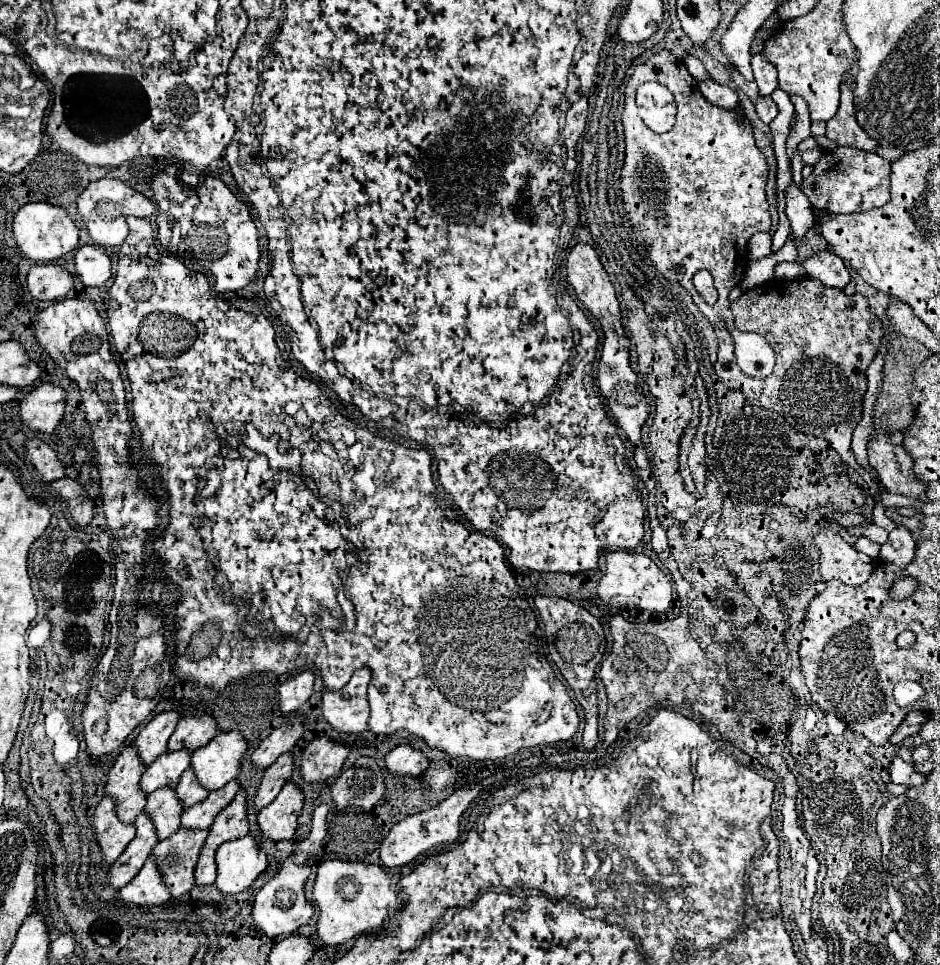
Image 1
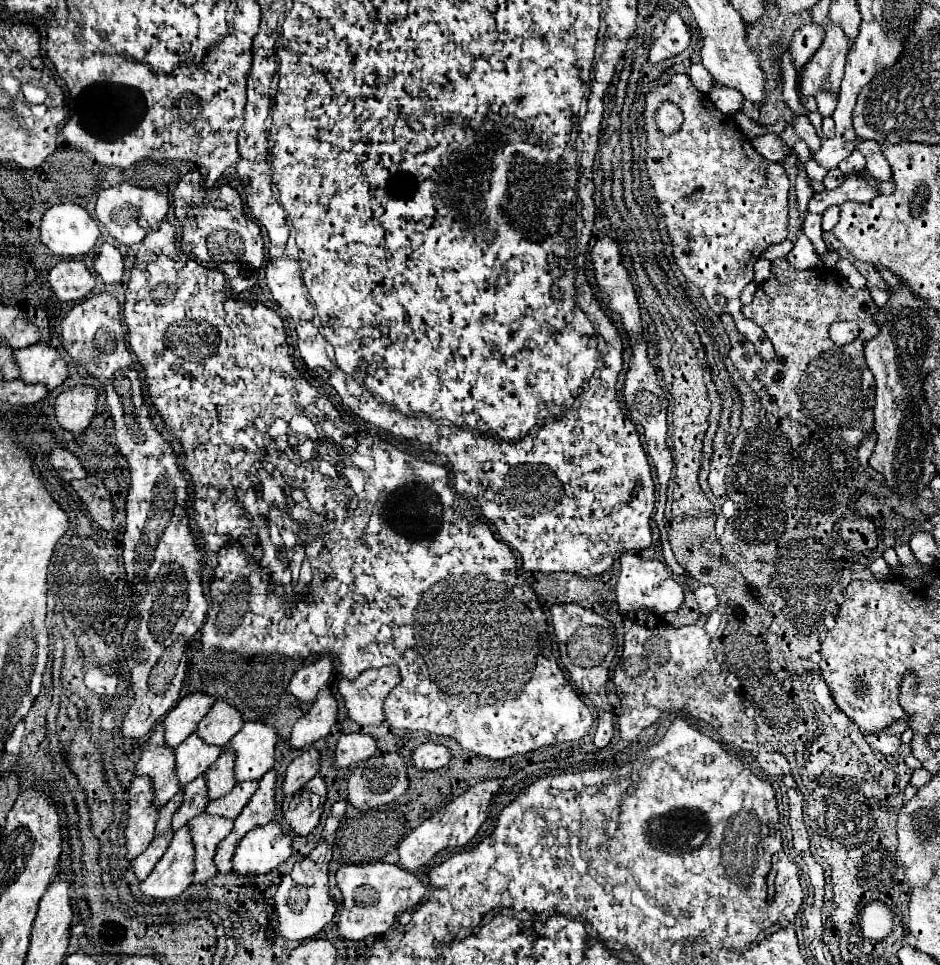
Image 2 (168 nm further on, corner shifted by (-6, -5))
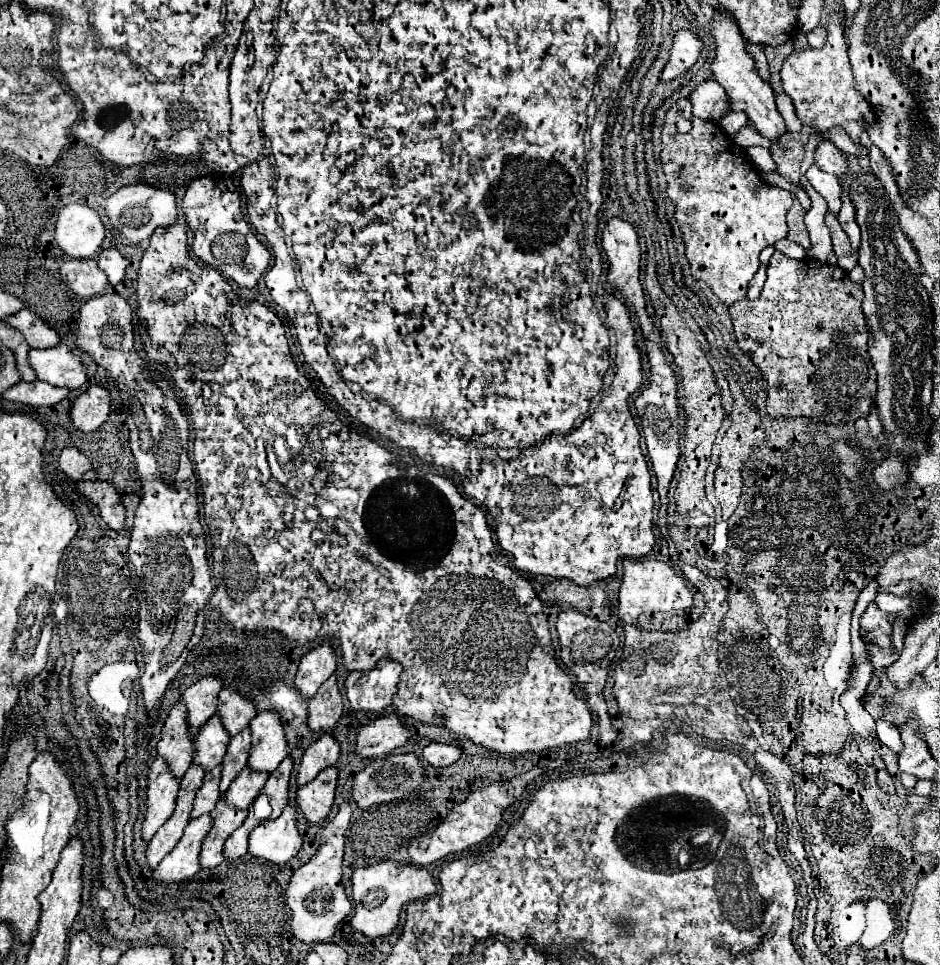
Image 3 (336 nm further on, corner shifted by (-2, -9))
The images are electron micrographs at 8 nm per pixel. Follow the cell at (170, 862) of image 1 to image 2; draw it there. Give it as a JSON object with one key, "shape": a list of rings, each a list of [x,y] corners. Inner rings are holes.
{"shape":[[[199,814],[187,824],[187,828],[195,846],[195,872],[191,884],[201,884],[217,874],[213,864],[215,848],[231,832],[233,820]]]}

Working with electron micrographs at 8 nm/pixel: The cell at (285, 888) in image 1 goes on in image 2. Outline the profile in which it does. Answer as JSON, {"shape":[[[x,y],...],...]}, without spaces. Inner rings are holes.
{"shape":[[[315,850],[303,860],[295,862],[293,870],[287,876],[283,876],[281,884],[277,886],[275,912],[279,920],[279,930],[287,940],[313,938],[321,928],[325,928],[333,920],[335,902],[329,898],[329,888],[327,888],[329,860],[331,856],[319,856],[319,852]]]}

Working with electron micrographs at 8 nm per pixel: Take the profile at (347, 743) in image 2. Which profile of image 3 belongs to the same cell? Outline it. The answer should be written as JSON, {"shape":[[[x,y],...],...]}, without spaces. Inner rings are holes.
{"shape":[[[389,712],[365,724],[357,736],[357,754],[363,758],[375,758],[391,754],[411,738],[409,728],[397,712]]]}

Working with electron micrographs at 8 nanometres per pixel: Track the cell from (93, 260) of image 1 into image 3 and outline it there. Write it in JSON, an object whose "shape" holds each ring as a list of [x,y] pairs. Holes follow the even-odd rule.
{"shape":[[[107,248],[99,254],[97,258],[97,266],[107,274],[109,284],[119,284],[119,280],[125,276],[127,270],[127,260],[121,256],[119,250],[115,248]]]}

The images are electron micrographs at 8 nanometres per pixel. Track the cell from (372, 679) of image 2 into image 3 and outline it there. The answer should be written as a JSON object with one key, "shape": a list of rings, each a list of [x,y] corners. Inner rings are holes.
{"shape":[[[381,658],[369,672],[351,672],[345,680],[345,692],[351,706],[373,714],[385,712],[399,690],[399,674],[401,664],[389,658]]]}

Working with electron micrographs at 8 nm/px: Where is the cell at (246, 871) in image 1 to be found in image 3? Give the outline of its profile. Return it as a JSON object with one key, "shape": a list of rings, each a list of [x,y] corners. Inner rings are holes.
{"shape":[[[287,806],[279,818],[267,820],[267,822],[259,824],[251,832],[251,838],[249,838],[249,854],[255,856],[255,858],[271,860],[273,864],[285,864],[285,862],[289,862],[301,850],[301,844],[303,844],[303,838],[301,838],[299,830],[297,830],[295,808],[293,806]]]}

